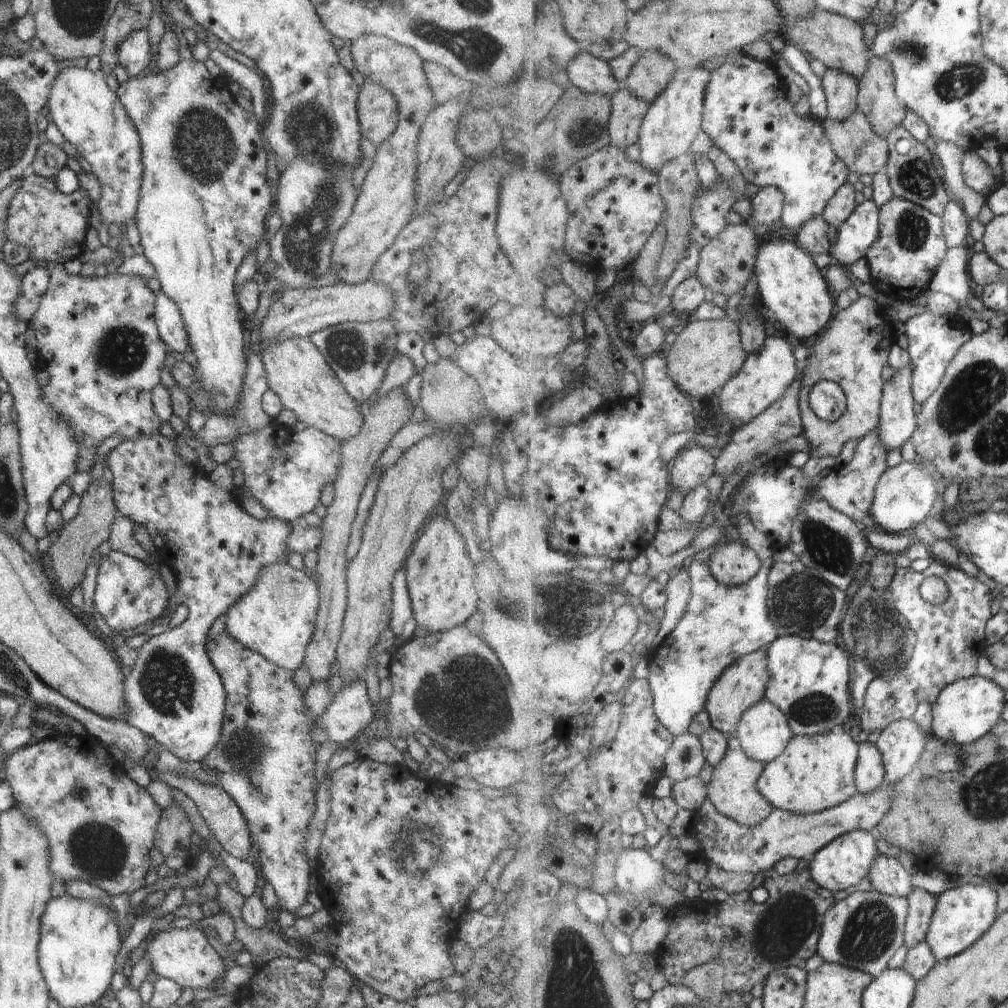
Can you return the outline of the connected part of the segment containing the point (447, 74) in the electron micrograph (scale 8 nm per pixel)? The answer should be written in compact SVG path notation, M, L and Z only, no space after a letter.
M424 61L423 68L426 78L428 78L430 89L433 90L432 94L434 94L437 106L470 92L470 83L462 78L458 78L450 70L427 61Z

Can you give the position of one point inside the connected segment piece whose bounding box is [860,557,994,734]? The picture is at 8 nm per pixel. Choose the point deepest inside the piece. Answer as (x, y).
(952, 637)

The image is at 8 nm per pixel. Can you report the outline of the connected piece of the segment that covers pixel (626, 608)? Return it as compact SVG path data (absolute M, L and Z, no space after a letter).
M630 600L616 612L612 625L603 637L603 646L607 654L623 650L633 643L634 636L643 626L636 614L635 602Z

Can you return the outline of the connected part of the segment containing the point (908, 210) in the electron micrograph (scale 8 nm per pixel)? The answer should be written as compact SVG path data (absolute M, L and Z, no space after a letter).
M896 197L881 208L880 238L870 248L867 261L872 283L888 299L904 301L906 290L914 290L916 282L930 284L949 252L944 234L944 218L914 202Z

